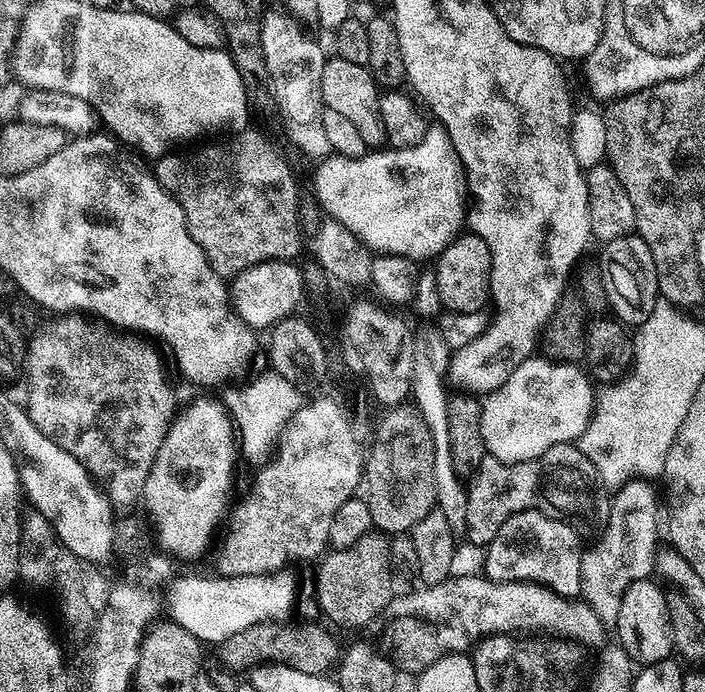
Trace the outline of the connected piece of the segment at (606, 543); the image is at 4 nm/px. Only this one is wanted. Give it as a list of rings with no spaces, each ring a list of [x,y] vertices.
[[[639,478],[629,481],[615,489],[610,506],[610,515],[603,525],[604,533],[600,541],[592,549],[585,551],[580,557],[580,596],[584,603],[598,614],[598,618],[604,625],[615,625],[618,618],[618,610],[622,607],[622,594],[635,580],[646,580],[653,575],[656,567],[656,492],[653,485],[647,480]]]

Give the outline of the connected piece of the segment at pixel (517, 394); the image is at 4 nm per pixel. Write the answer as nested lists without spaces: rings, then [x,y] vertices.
[[[530,358],[482,400],[482,442],[485,453],[498,462],[530,462],[550,446],[579,441],[592,417],[593,381],[583,367]]]

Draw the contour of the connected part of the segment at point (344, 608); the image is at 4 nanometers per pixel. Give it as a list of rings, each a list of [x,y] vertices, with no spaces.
[[[377,530],[368,531],[349,548],[329,551],[319,561],[320,574],[316,586],[320,606],[325,614],[344,628],[360,628],[363,624],[378,619],[380,615],[383,617],[394,600],[392,562],[394,563],[392,540]]]

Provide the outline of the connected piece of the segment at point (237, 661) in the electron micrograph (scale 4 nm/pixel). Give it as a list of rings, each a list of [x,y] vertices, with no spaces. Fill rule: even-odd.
[[[292,623],[255,624],[250,626],[250,630],[238,630],[238,634],[230,634],[230,638],[219,645],[219,663],[236,674],[247,673],[263,664],[285,664],[294,670],[302,670],[302,674],[323,676],[331,673],[342,656],[339,642],[320,624]]]

